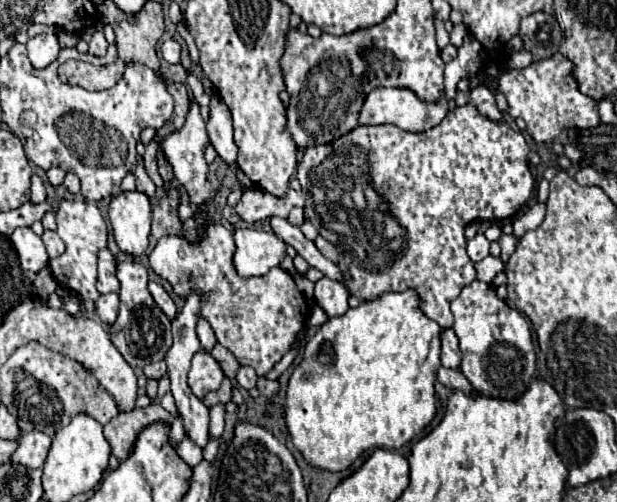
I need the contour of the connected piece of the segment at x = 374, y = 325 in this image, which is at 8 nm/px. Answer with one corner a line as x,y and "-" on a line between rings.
406,290
406,292
390,292
390,294
382,294
378,300
370,300
370,302
362,302
358,308
350,308
346,314
338,316
338,318
330,318
324,326
320,326
320,330
306,342
306,350
304,350
304,360
296,366
296,370
292,372
290,384
288,384
288,394
286,394
286,426
288,432
292,436
292,444
296,446
296,450
304,456
306,464
312,468
320,468
320,470
328,470
328,472
342,472
348,470
358,458
360,454
364,454
370,448
388,444
388,448
402,448
406,442
410,442
416,434
420,434
434,418
436,414
436,398
434,398
434,382
436,382
436,368
440,366
440,326
436,322
432,322
430,318
426,318
422,314
422,310
418,308
418,294
414,290

